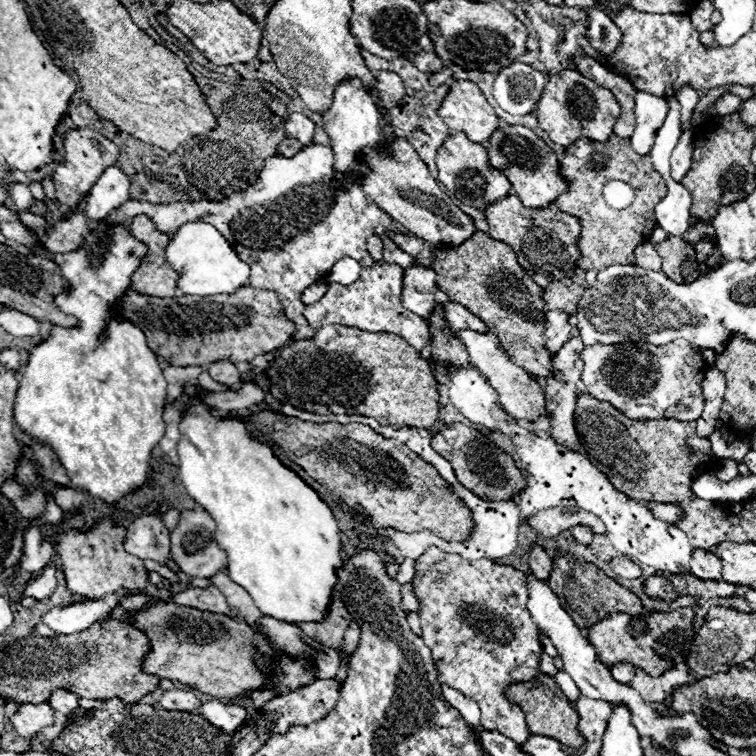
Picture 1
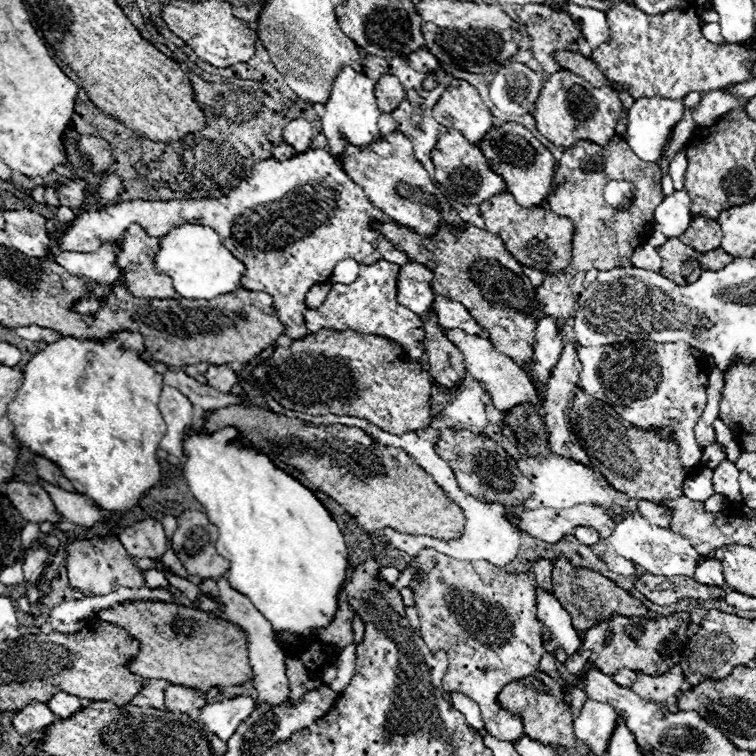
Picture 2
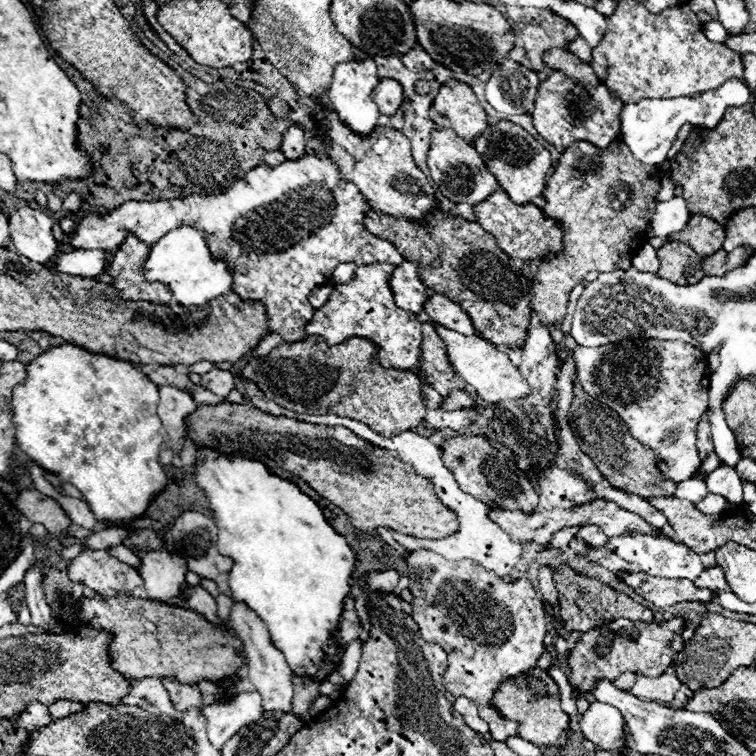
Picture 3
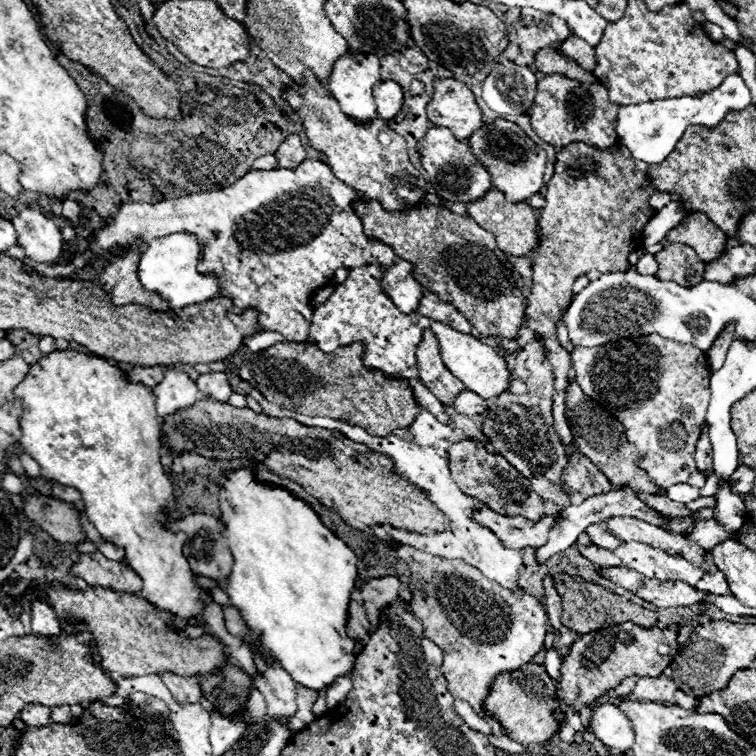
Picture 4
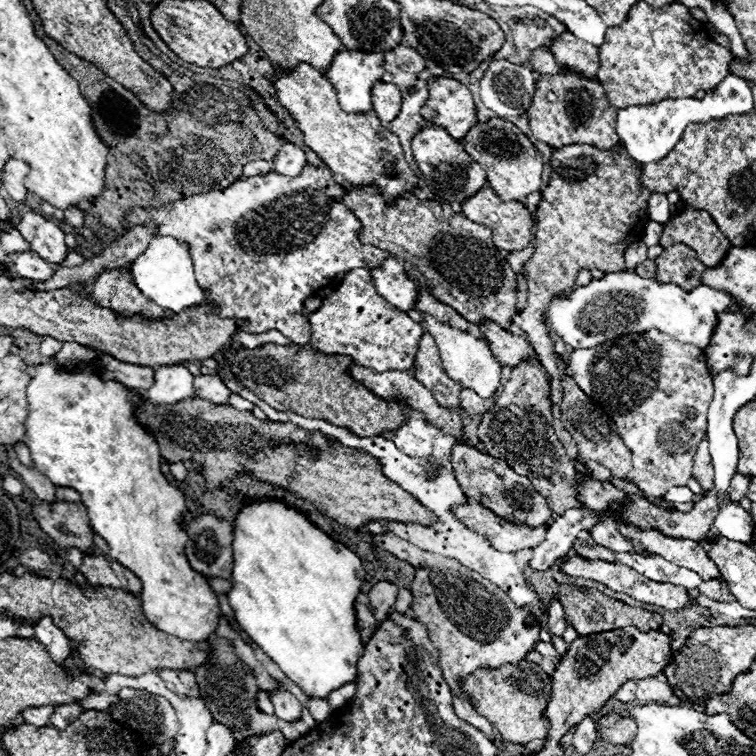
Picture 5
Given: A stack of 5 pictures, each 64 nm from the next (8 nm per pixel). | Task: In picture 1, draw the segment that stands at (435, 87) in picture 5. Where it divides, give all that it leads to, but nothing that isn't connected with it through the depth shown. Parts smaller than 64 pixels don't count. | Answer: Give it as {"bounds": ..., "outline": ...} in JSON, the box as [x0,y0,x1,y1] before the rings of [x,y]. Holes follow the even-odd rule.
{"bounds":[438,80,500,144],"outline":[[[456,80],[450,86],[438,114],[450,128],[464,132],[470,140],[480,144],[486,144],[486,140],[500,128],[494,108],[488,104],[478,84],[470,80]]]}

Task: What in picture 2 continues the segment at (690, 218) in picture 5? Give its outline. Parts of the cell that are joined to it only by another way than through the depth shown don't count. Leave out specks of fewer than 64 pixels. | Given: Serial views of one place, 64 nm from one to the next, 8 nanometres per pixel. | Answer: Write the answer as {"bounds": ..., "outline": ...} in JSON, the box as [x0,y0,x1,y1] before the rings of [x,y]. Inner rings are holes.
{"bounds":[680,216,722,252],"outline":[[[696,216],[690,224],[690,228],[680,236],[680,240],[688,246],[692,246],[698,252],[708,252],[720,248],[722,240],[722,230],[716,220],[710,218],[700,218]]]}

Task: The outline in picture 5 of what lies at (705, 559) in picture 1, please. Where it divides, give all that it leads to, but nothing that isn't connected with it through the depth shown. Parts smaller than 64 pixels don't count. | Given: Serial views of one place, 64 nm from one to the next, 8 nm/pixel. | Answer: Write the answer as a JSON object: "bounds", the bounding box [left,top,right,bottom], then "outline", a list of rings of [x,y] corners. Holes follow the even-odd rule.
{"bounds":[698,578,734,602],"outline":[[[710,578],[708,582],[702,582],[698,586],[698,592],[700,594],[706,594],[708,598],[714,598],[714,600],[722,600],[722,602],[730,602],[734,600],[734,596],[730,594],[726,582],[722,578]]]}

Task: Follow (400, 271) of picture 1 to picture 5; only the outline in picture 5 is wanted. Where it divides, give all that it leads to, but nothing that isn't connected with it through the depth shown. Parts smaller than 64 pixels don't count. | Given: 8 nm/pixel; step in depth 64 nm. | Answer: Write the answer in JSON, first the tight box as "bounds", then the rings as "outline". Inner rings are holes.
{"bounds":[308,268,422,372],"outline":[[[372,268],[350,270],[340,286],[322,300],[322,306],[308,316],[312,326],[310,346],[324,354],[350,354],[356,364],[374,372],[408,372],[414,366],[422,326],[406,312],[384,300],[372,282]]]}

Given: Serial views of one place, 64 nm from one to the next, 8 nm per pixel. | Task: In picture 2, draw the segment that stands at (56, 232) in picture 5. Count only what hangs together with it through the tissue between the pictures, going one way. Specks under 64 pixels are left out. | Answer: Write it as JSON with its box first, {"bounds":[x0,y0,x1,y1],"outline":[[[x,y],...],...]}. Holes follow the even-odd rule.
{"bounds":[2,208,52,258],"outline":[[[28,208],[24,214],[14,214],[12,210],[2,210],[2,214],[6,222],[4,232],[12,246],[30,258],[44,258],[52,246],[52,238],[46,230],[46,218]]]}

